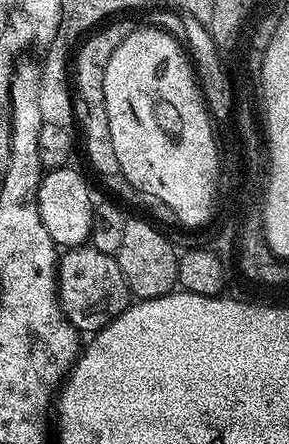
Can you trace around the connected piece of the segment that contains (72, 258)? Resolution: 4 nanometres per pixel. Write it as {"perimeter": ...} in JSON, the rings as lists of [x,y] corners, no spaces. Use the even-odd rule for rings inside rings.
{"perimeter":[[[91,244],[73,246],[65,249],[59,255],[56,263],[56,289],[60,295],[60,307],[66,316],[66,320],[70,320],[70,324],[77,332],[83,332],[88,336],[95,334],[106,324],[110,324],[130,305],[126,276],[122,276],[120,263],[116,261],[113,255],[98,252],[98,248],[94,248]]]}

